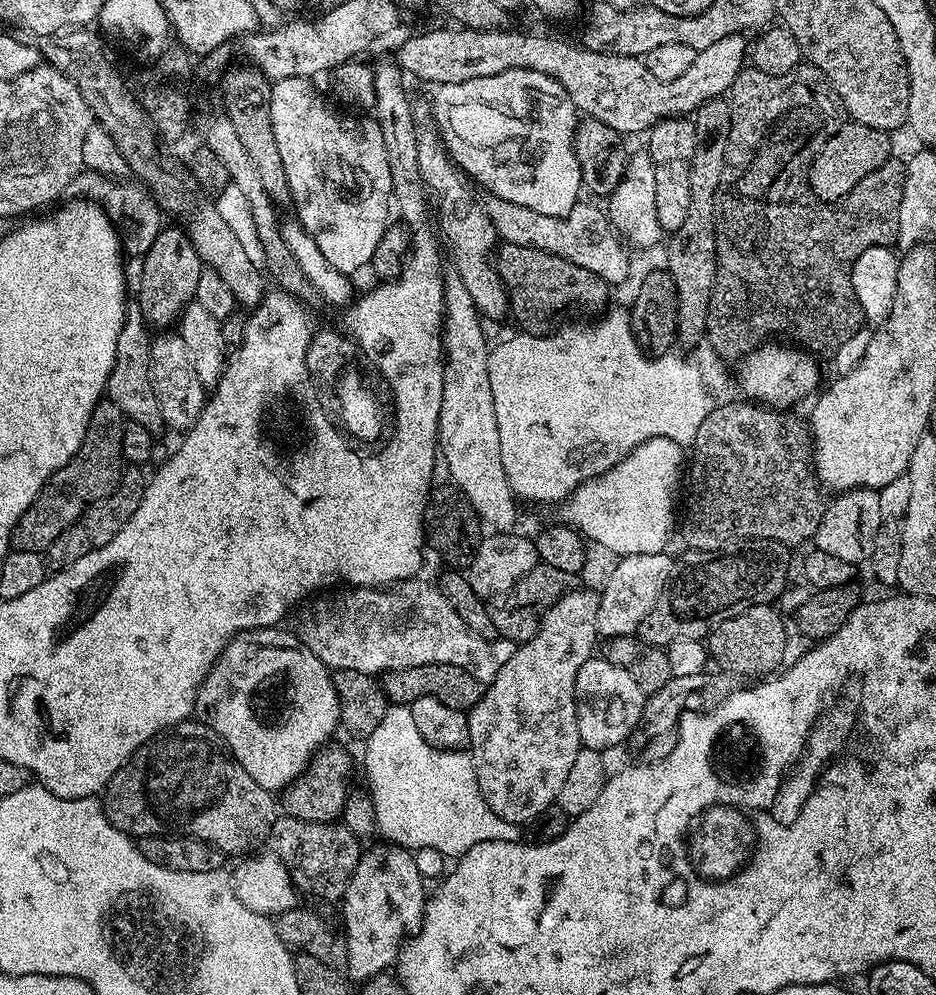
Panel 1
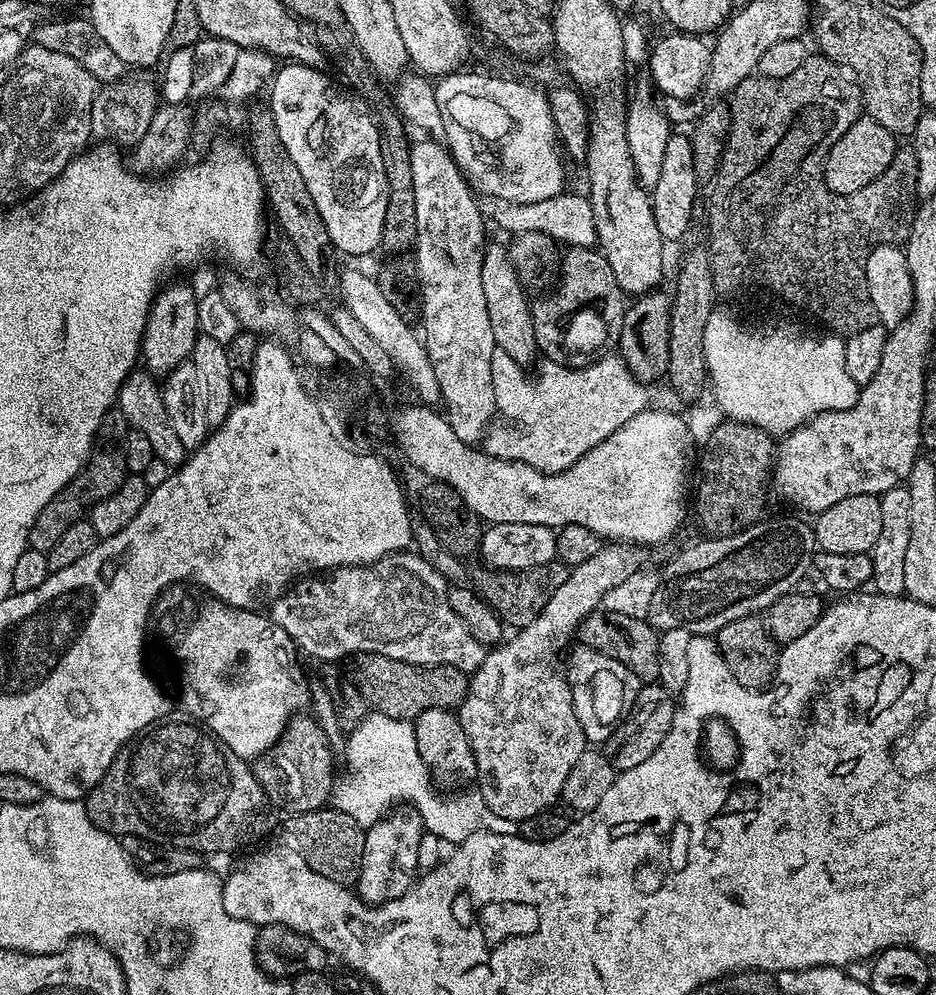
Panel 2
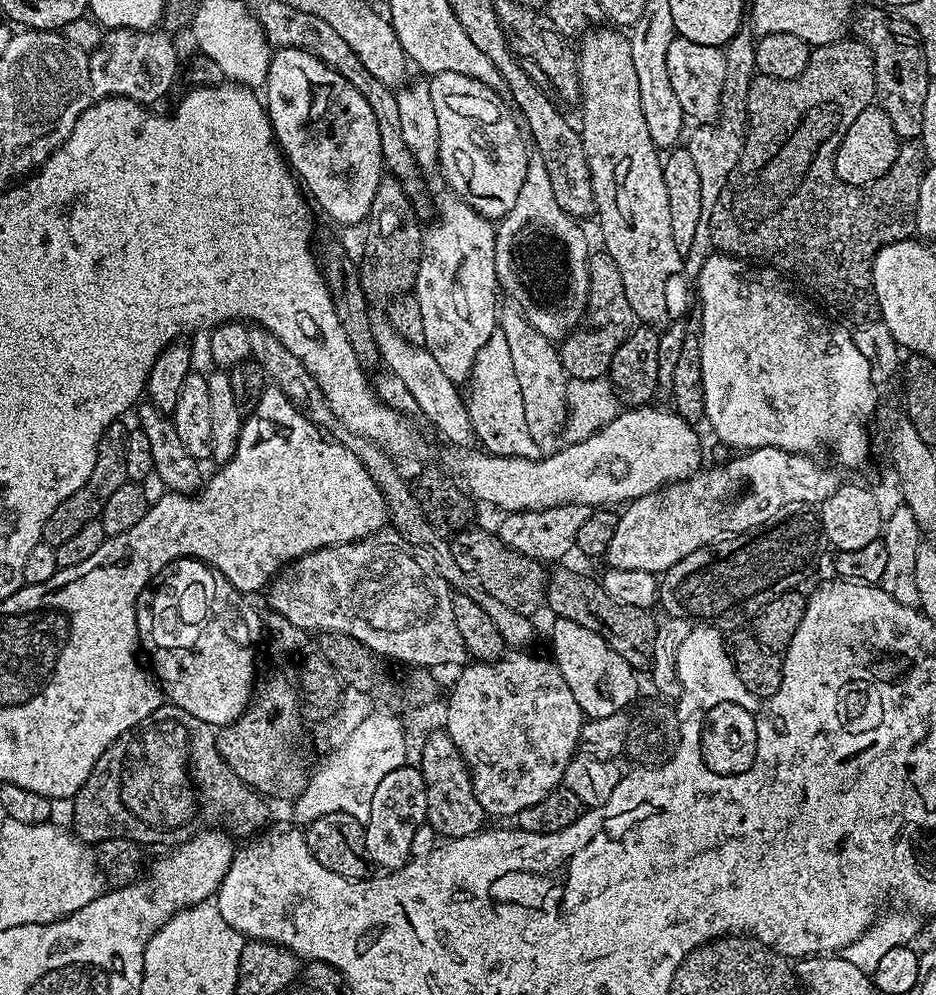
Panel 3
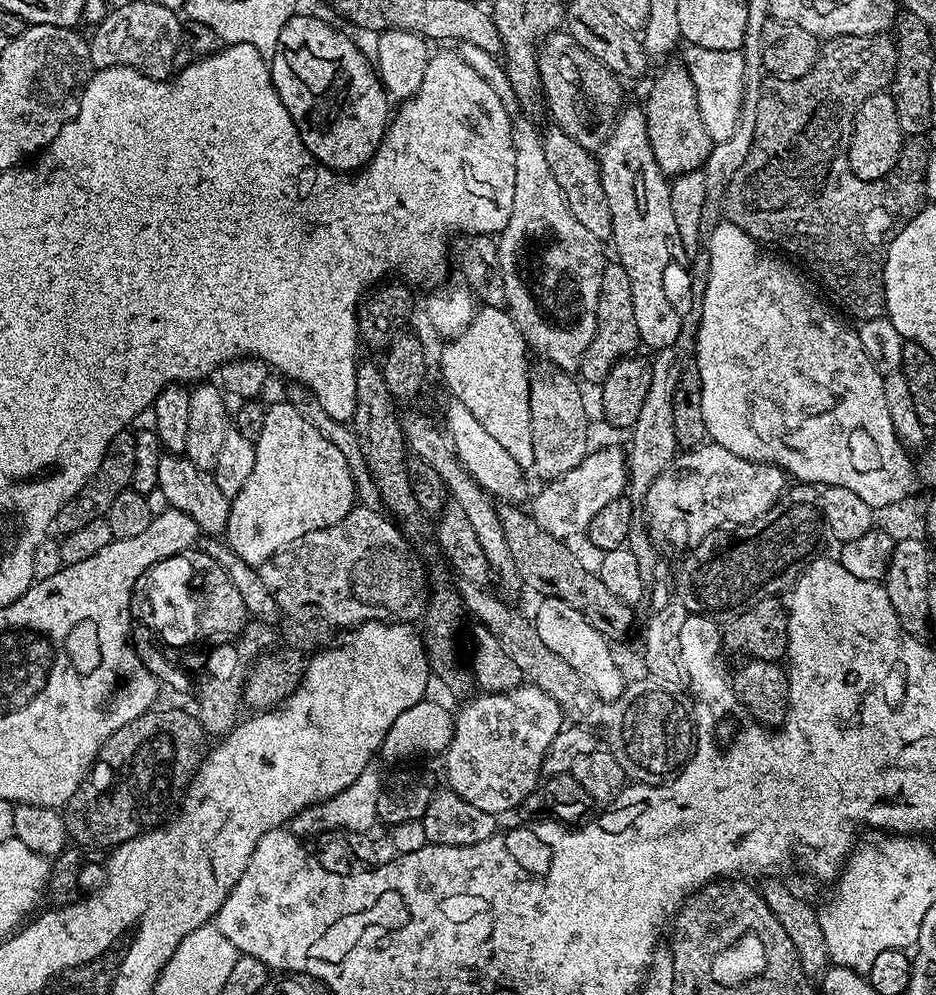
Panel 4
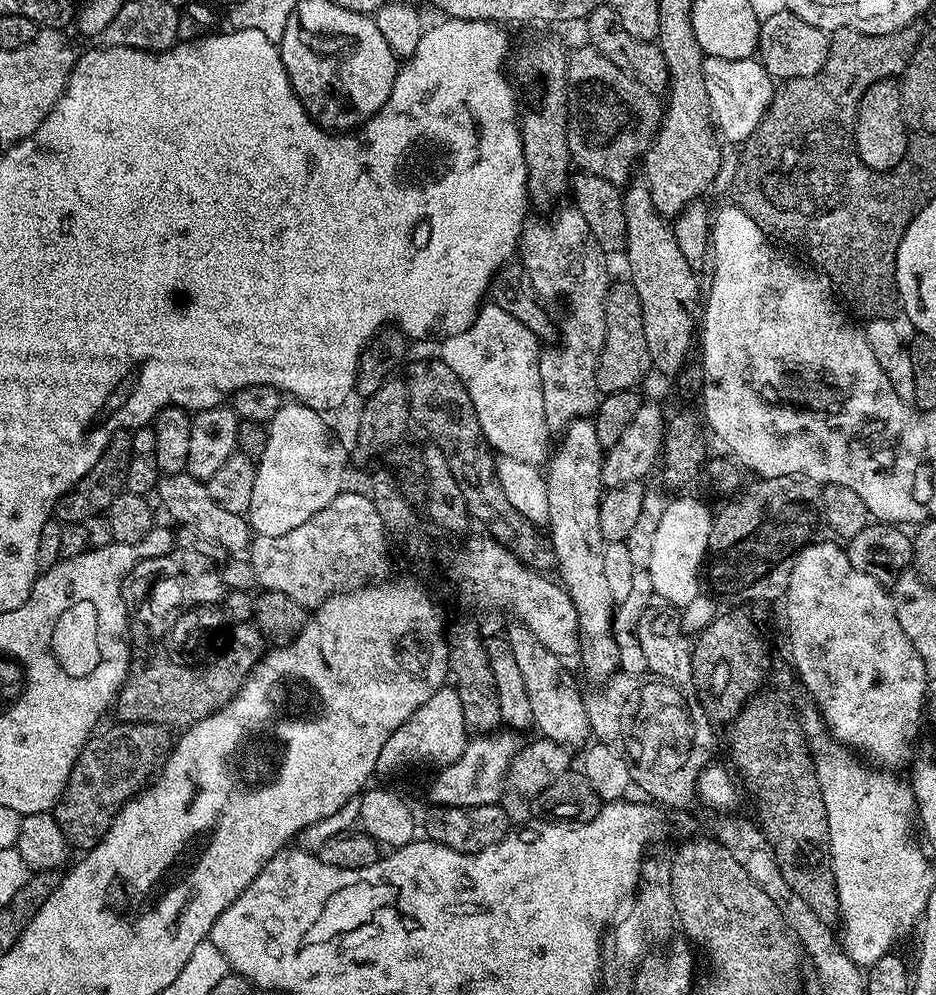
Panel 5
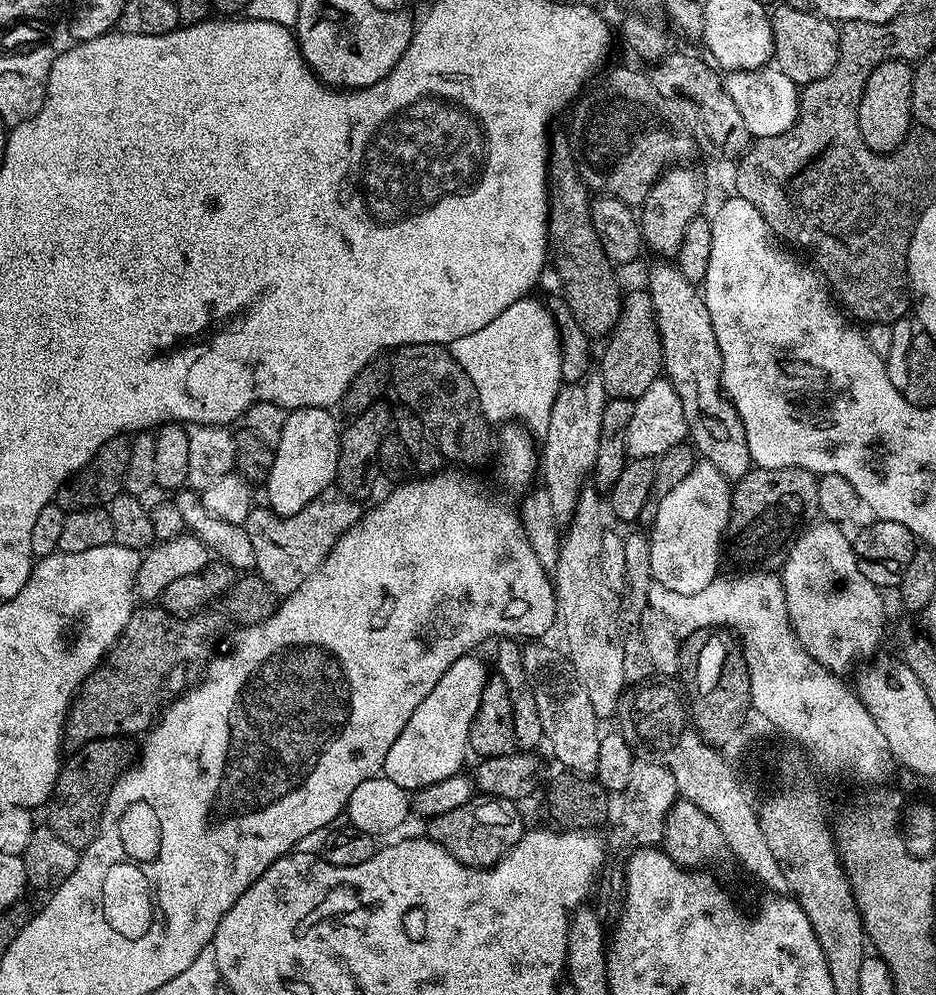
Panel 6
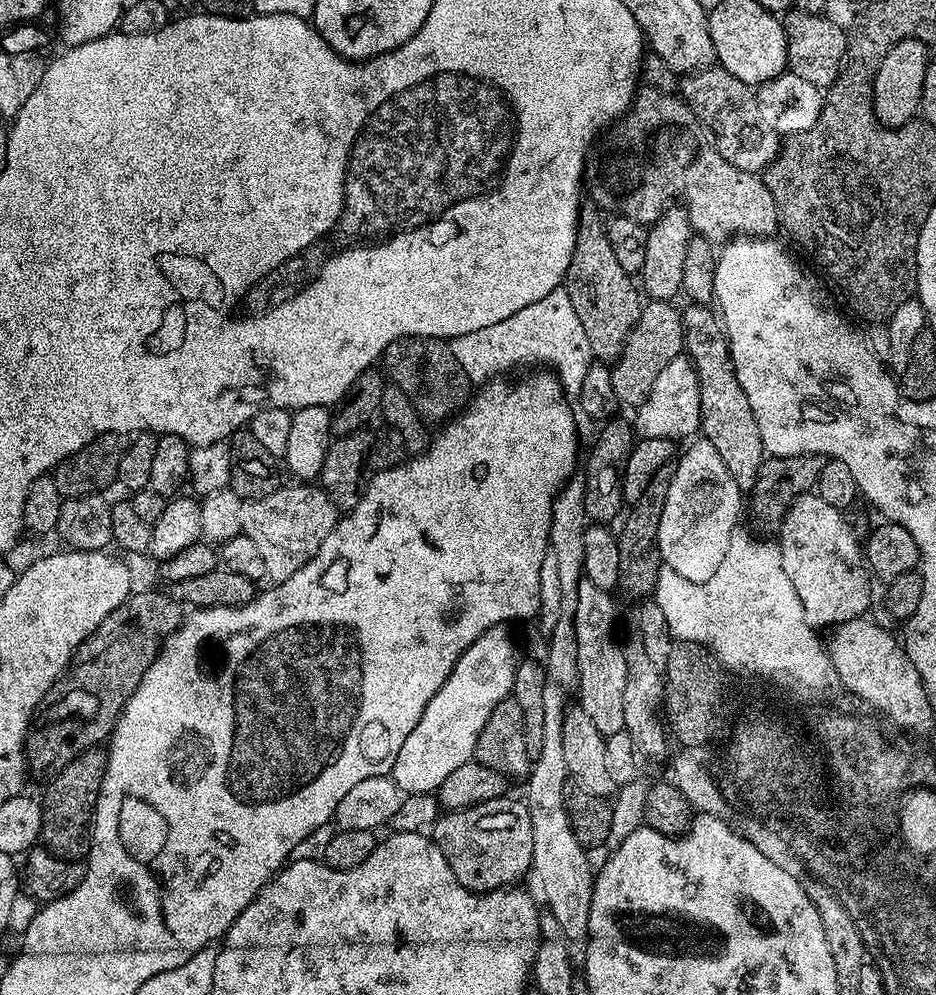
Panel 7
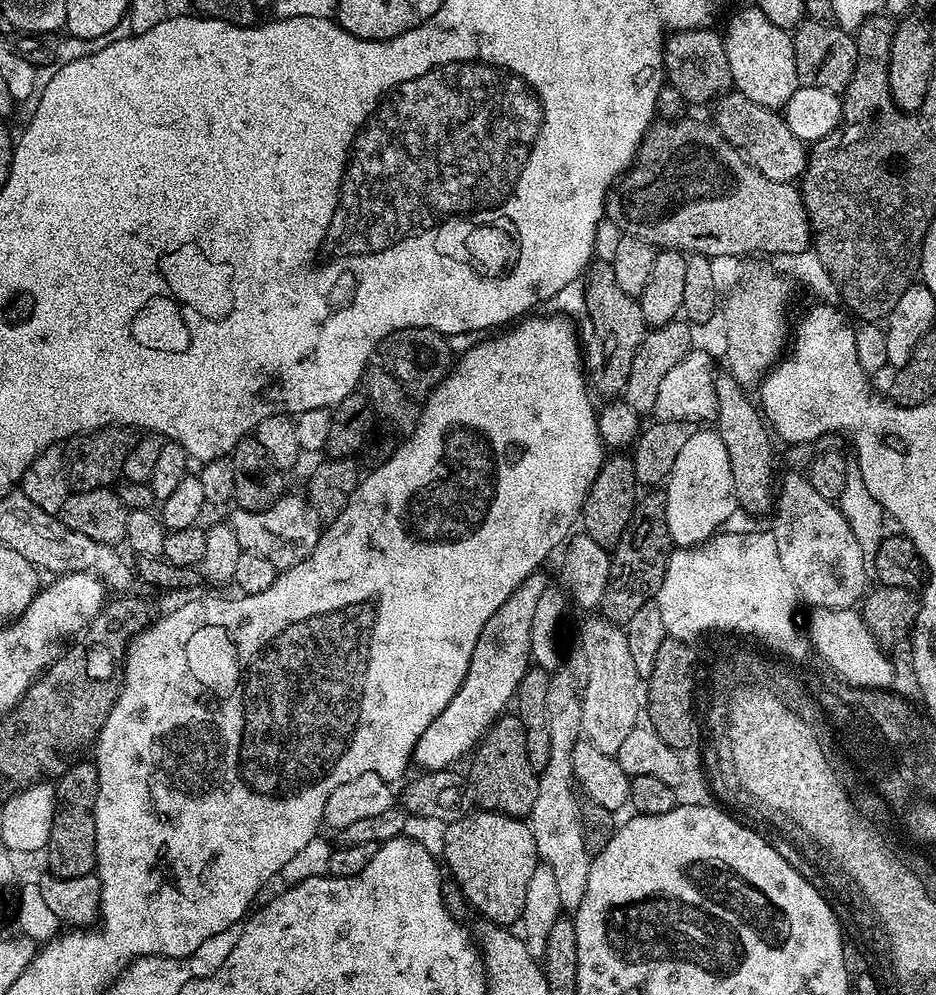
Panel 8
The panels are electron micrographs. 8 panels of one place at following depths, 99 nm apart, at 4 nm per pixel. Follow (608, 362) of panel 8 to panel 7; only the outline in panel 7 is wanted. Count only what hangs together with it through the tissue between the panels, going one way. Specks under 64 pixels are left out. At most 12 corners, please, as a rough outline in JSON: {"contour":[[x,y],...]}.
{"contour":[[581,207],[562,286],[593,357],[615,362],[642,296]]}

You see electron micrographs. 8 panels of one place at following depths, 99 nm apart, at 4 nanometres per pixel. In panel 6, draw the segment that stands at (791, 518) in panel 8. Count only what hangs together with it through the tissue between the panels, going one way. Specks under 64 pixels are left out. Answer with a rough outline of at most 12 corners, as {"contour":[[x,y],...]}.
{"contour":[[831,522],[782,565],[798,642],[845,674],[884,636],[884,600]]}

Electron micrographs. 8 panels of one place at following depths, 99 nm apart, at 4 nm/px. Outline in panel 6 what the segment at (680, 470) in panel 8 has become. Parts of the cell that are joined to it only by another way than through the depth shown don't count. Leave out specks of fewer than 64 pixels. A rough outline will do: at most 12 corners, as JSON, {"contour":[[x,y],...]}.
{"contour":[[702,460],[651,521],[653,581],[698,594],[719,575],[731,483]]}

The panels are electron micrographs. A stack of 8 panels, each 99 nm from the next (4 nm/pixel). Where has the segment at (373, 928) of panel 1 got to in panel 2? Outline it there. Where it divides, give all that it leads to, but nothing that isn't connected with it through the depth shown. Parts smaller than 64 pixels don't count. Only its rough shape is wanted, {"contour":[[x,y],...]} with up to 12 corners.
{"contour":[[415,807],[367,825],[354,888],[374,905],[418,876]]}

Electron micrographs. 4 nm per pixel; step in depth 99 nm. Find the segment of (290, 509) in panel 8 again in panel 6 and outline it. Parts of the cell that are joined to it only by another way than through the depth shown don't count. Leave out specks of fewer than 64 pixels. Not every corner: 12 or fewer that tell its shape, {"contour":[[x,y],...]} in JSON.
{"contour":[[336,486],[278,516],[243,526],[255,571],[314,574],[359,522]]}

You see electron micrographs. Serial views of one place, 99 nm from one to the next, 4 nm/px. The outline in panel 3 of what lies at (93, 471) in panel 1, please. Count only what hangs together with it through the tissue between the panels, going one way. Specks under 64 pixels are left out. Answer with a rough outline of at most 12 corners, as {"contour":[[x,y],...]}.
{"contour":[[126,436],[100,439],[94,474],[50,518],[43,543],[56,549],[99,520],[126,474]]}

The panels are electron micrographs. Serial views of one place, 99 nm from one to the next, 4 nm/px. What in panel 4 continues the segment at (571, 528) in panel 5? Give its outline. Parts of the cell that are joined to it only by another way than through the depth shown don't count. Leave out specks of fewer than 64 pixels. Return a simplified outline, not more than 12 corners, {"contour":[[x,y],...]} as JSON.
{"contour":[[529,371],[533,469],[588,457],[588,408],[569,373]]}

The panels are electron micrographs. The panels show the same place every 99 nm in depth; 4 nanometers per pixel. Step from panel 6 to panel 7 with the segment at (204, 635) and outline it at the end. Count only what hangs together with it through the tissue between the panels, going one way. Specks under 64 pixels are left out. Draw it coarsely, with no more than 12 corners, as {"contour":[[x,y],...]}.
{"contour":[[133,591],[80,645],[28,733],[31,775],[111,737],[180,627],[167,591]]}

